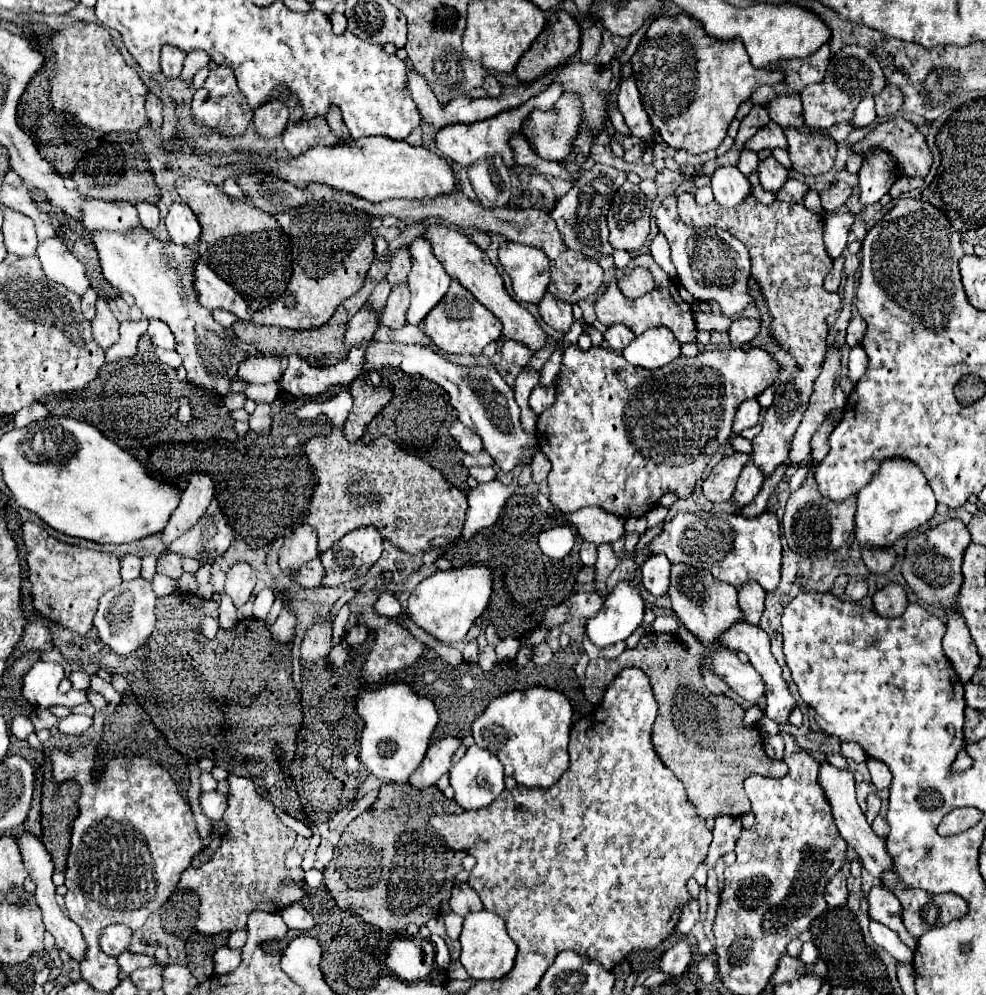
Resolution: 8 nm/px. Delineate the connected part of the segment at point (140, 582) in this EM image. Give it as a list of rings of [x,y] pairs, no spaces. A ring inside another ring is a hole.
[[[138,578],[132,582],[122,582],[120,586],[108,590],[100,598],[98,612],[94,616],[94,626],[98,628],[100,640],[106,646],[110,646],[110,650],[118,656],[130,656],[140,646],[146,646],[148,638],[152,636],[154,626],[156,626],[154,604],[156,604],[156,594],[152,590],[152,584],[144,578]]]

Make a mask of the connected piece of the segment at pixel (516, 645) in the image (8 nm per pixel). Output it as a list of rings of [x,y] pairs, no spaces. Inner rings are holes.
[[[504,638],[496,646],[496,656],[498,656],[498,660],[514,660],[518,650],[520,650],[520,642],[516,638]]]

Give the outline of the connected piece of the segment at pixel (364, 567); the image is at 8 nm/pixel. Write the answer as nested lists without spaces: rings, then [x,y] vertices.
[[[360,526],[340,538],[332,548],[320,554],[326,568],[322,586],[338,586],[342,582],[364,576],[380,558],[382,540],[374,526]]]

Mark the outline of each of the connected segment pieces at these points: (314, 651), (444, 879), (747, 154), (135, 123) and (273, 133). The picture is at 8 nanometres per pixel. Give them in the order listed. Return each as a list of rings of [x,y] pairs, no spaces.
[[[318,618],[316,624],[306,632],[302,642],[302,660],[304,662],[318,662],[326,658],[332,650],[332,624],[324,618]]]
[[[382,784],[374,806],[354,818],[338,846],[334,848],[334,858],[324,868],[326,888],[340,908],[356,912],[366,918],[372,926],[378,926],[386,934],[400,934],[408,924],[426,924],[430,918],[438,916],[440,902],[450,898],[454,876],[462,870],[464,852],[454,852],[446,842],[434,832],[428,820],[436,814],[446,814],[446,810],[462,810],[456,800],[448,800],[436,786],[426,790],[416,790],[410,784]]]
[[[744,150],[744,152],[740,154],[740,158],[738,158],[736,168],[740,168],[740,172],[742,172],[744,176],[754,174],[754,172],[756,172],[756,168],[758,168],[758,156],[756,156],[756,152]]]
[[[84,22],[56,30],[52,34],[52,48],[56,52],[56,74],[50,84],[50,100],[58,116],[72,116],[80,126],[105,134],[138,132],[148,124],[144,110],[148,88],[124,62],[104,26]]]
[[[270,100],[254,110],[254,130],[262,138],[276,138],[288,124],[288,108],[282,100]]]

